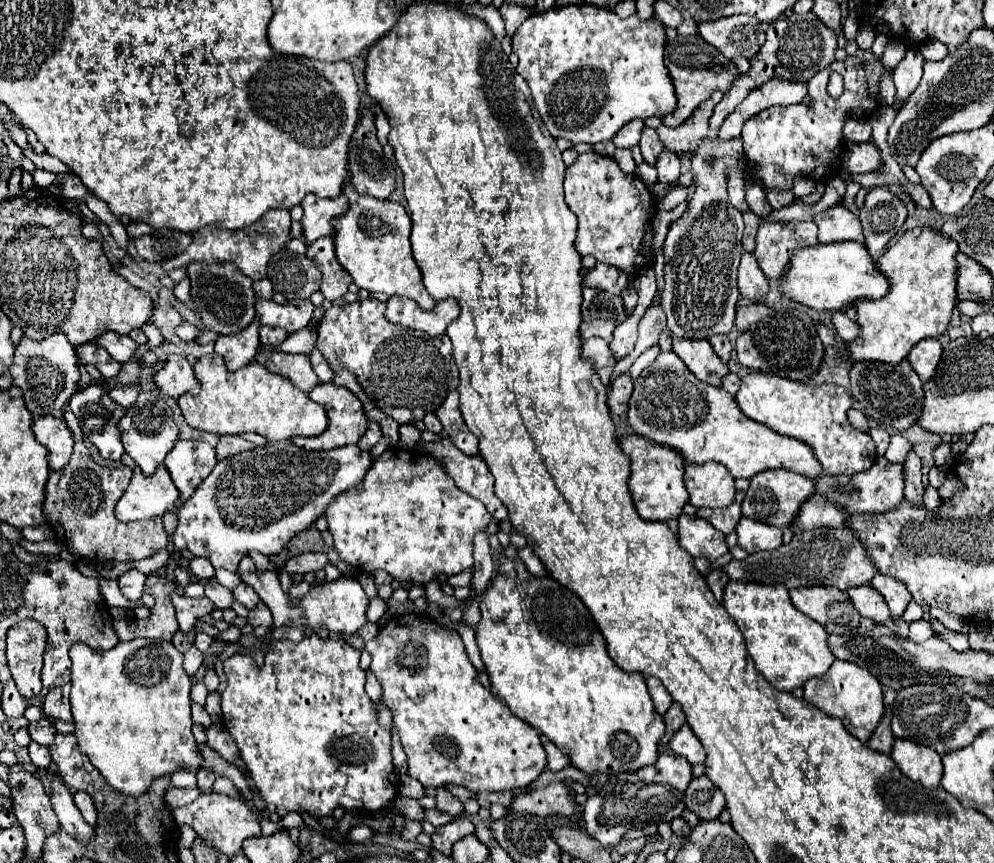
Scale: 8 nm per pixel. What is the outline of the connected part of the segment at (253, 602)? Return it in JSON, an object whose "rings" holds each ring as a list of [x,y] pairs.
{"rings":[[[241,584],[239,588],[235,588],[235,590],[233,590],[233,594],[235,594],[235,600],[237,600],[237,602],[241,602],[243,606],[247,606],[249,610],[253,610],[253,608],[261,602],[259,594],[257,594],[251,586],[245,586],[245,584]]]}

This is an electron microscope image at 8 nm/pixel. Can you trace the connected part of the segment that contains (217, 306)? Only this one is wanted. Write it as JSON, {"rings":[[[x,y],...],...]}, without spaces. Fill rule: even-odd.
{"rings":[[[193,262],[187,268],[189,280],[191,280],[191,296],[197,306],[197,314],[201,316],[207,330],[213,330],[217,334],[235,334],[243,330],[247,324],[251,324],[255,316],[255,292],[251,288],[253,280],[237,272],[237,268],[229,262],[223,264],[205,264],[205,262]]]}

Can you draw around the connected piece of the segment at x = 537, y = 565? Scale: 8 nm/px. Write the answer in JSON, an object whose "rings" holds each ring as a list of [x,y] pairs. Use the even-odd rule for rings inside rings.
{"rings":[[[529,546],[521,548],[517,554],[519,554],[519,558],[523,560],[523,564],[527,566],[527,570],[529,570],[533,576],[545,576],[545,574],[547,574],[545,566],[543,566],[543,564],[541,564],[541,560],[531,552],[531,548],[529,548]]]}

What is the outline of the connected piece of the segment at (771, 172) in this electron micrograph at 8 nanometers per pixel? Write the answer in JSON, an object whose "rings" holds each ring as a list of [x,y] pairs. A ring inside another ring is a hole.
{"rings":[[[857,50],[855,56],[847,56],[843,62],[835,60],[825,70],[817,72],[809,82],[807,90],[811,104],[791,106],[769,106],[759,114],[751,116],[743,126],[743,150],[747,166],[755,170],[755,176],[767,190],[793,190],[793,178],[805,176],[823,180],[841,172],[841,154],[845,146],[843,126],[847,120],[871,120],[879,108],[879,82],[891,72],[871,50]],[[839,72],[843,76],[843,94],[839,98],[829,96],[829,76]]]}

